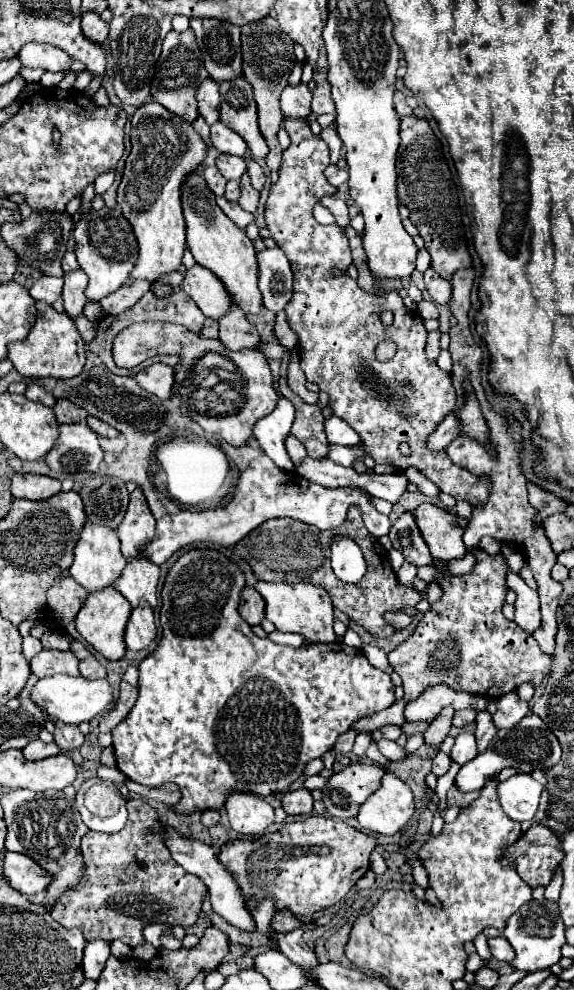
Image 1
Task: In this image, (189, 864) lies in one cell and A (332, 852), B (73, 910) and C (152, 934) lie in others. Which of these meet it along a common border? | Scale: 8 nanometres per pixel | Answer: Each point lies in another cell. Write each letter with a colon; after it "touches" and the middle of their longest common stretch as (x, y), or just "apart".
A: touches (231, 876)
B: touches (181, 865)
C: apart

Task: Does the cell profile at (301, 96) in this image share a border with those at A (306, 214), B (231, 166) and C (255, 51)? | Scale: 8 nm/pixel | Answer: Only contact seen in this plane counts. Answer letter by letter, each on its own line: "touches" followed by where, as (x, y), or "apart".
A: touches (295, 117)
B: apart
C: touches (279, 101)

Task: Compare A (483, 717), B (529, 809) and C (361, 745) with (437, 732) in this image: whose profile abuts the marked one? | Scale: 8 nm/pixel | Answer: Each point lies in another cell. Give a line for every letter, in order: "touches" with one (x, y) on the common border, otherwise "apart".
A: apart
B: apart
C: apart

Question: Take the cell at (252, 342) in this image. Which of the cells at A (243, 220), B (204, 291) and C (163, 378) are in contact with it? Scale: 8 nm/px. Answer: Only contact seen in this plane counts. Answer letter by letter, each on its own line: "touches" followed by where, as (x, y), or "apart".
A: apart
B: touches (227, 313)
C: apart

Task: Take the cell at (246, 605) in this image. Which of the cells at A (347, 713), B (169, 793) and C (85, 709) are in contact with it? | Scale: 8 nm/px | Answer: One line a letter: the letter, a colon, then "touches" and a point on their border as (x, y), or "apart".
A: touches (238, 610)
B: apart
C: apart

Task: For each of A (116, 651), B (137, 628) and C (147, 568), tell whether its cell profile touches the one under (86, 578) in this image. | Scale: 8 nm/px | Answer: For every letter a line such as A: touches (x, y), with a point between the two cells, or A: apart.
A: touches (99, 589)
B: apart
C: touches (121, 573)

